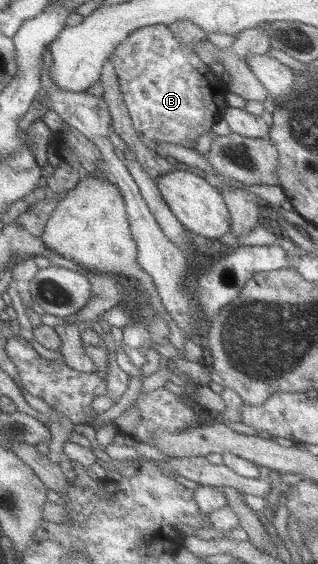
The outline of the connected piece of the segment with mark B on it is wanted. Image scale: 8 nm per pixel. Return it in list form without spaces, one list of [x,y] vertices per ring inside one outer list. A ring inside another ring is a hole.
[[[153,25],[146,26],[137,30],[132,31],[130,35],[122,43],[119,43],[112,55],[109,57],[114,74],[117,78],[117,83],[121,92],[122,101],[124,107],[127,110],[127,114],[130,118],[131,125],[137,132],[138,138],[147,146],[149,149],[155,150],[156,145],[168,144],[168,145],[178,145],[185,146],[188,148],[194,148],[196,138],[198,136],[210,132],[210,126],[220,122],[222,120],[222,114],[226,108],[226,103],[224,103],[224,96],[229,94],[226,89],[226,85],[222,83],[222,79],[214,77],[210,72],[206,64],[204,64],[201,59],[191,50],[182,47],[182,44],[178,43],[178,40],[174,39],[174,34],[170,33],[170,30],[166,25]]]

